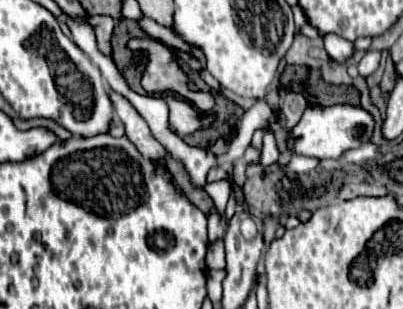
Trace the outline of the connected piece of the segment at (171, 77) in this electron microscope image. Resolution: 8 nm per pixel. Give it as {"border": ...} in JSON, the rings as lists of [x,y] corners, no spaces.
{"border":[[[130,39],[128,47],[144,61],[140,85],[148,95],[176,93],[178,97],[190,101],[200,113],[208,113],[214,107],[214,99],[210,93],[192,93],[186,89],[186,75],[174,61],[172,49],[154,39]]]}

